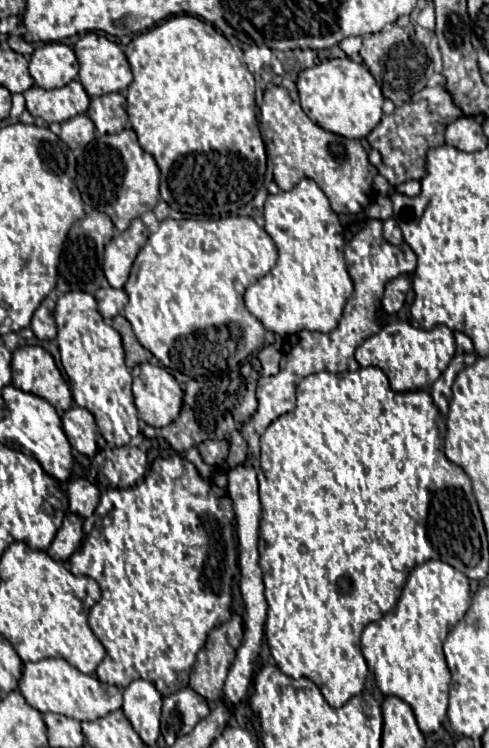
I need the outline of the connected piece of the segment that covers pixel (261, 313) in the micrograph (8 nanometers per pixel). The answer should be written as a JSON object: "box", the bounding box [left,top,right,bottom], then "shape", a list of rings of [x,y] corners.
{"box":[244,178,354,336],"shape":[[[304,178],[290,192],[268,196],[266,206],[264,206],[264,220],[266,220],[264,230],[270,234],[272,242],[278,248],[278,262],[264,278],[260,278],[258,282],[246,288],[244,304],[248,312],[262,322],[264,330],[270,330],[280,336],[298,334],[300,330],[332,332],[338,326],[344,304],[352,296],[354,288],[352,288],[352,280],[348,276],[344,254],[342,254],[344,228],[338,216],[332,212],[326,194],[318,188],[314,180]]]}

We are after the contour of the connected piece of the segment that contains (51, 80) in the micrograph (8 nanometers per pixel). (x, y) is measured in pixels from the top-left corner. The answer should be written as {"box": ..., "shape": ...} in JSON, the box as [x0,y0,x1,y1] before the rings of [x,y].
{"box":[30,42,78,88],"shape":[[[50,42],[34,50],[30,58],[30,76],[44,88],[62,88],[78,76],[78,60],[74,52],[60,42]]]}

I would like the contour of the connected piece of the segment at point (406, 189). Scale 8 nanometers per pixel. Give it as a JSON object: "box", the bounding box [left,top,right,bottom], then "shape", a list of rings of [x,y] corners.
{"box":[396,180,420,196],"shape":[[[406,180],[406,182],[402,182],[402,184],[396,186],[396,192],[404,194],[404,196],[418,196],[420,194],[420,182]]]}

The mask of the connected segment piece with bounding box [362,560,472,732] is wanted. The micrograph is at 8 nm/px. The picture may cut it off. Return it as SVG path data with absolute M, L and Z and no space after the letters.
M428 560L420 566L416 566L402 588L402 596L392 612L384 614L378 622L372 622L362 632L362 654L366 658L366 664L370 672L374 674L374 680L384 696L398 696L404 702L408 702L414 710L414 716L418 720L418 726L422 732L436 732L444 718L448 708L448 690L450 690L450 670L444 660L443 644L450 632L450 628L464 618L466 610L470 608L470 584L468 578L452 568L446 562L440 560Z

